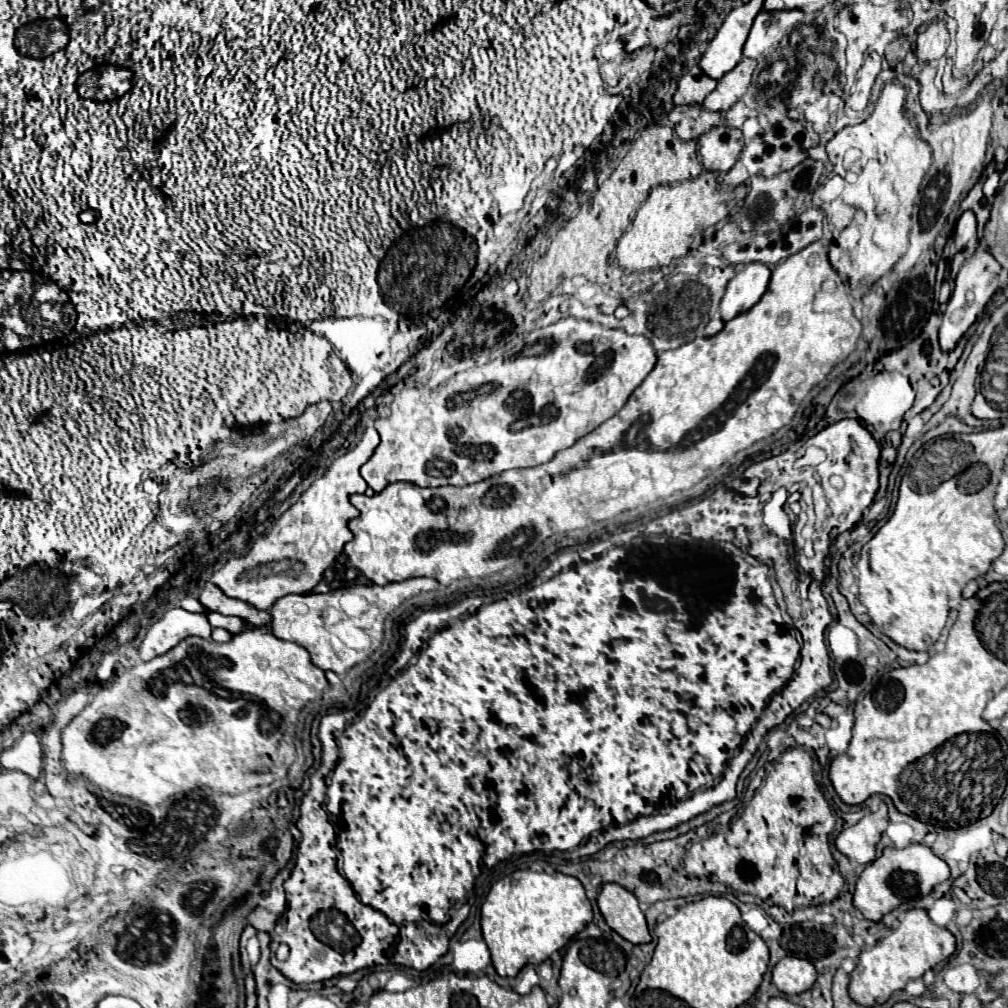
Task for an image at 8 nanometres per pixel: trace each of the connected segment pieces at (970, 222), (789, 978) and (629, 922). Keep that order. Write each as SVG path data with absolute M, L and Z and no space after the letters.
M971 210L963 212L963 216L959 218L957 226L955 226L955 244L957 244L957 250L963 250L971 240L977 238L977 218Z
M787 956L773 968L773 984L787 996L807 992L817 978L817 970L809 960Z
M605 884L597 896L597 906L605 922L627 942L645 944L651 942L647 922L639 910L637 898L619 884Z

